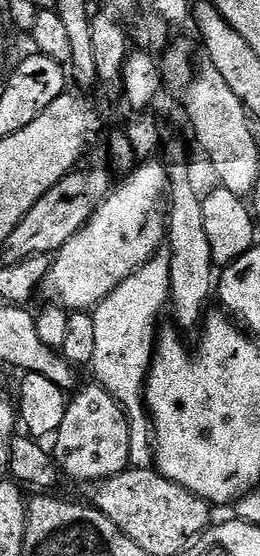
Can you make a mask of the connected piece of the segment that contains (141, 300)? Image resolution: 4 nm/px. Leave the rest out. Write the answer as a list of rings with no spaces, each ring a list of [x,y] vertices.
[[[149,262],[141,266],[135,276],[126,278],[91,313],[94,322],[94,354],[90,370],[100,387],[105,388],[124,407],[130,426],[129,465],[149,468],[154,464],[154,433],[146,407],[148,368],[154,355],[156,319],[164,304],[170,300],[170,266],[167,262]]]

